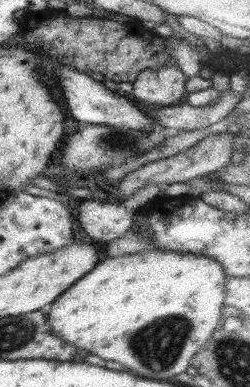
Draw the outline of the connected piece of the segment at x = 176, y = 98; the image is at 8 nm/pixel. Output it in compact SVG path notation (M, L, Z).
M176 65L144 69L133 81L130 95L139 104L150 106L179 105L184 101L188 77Z

